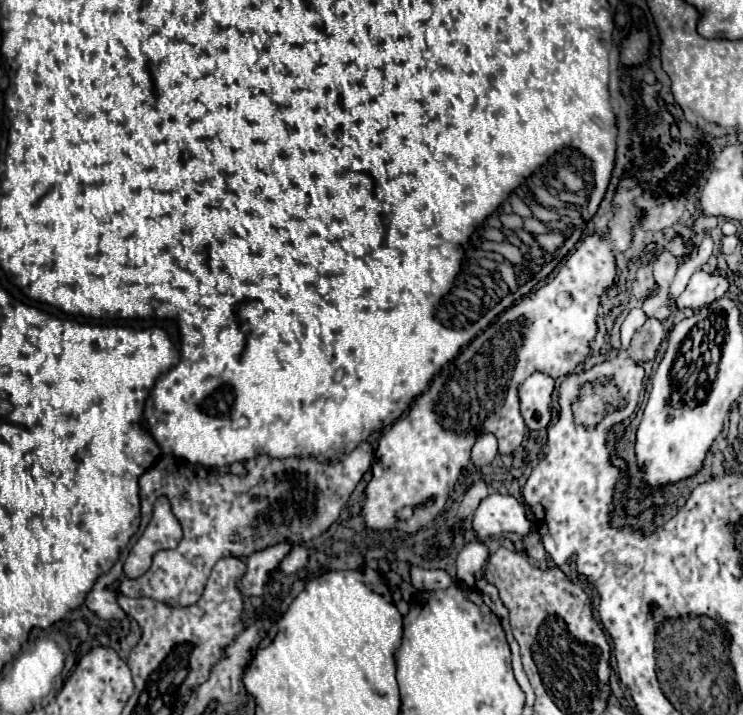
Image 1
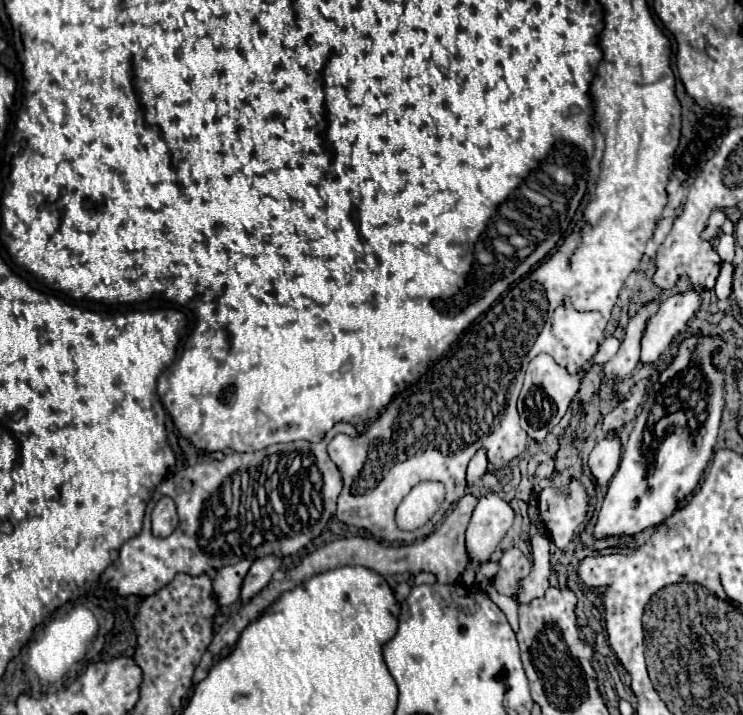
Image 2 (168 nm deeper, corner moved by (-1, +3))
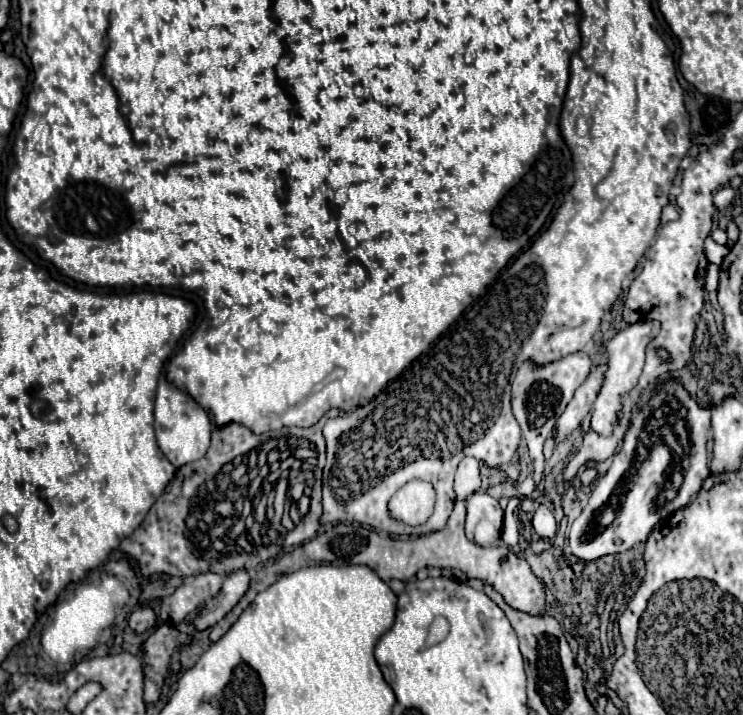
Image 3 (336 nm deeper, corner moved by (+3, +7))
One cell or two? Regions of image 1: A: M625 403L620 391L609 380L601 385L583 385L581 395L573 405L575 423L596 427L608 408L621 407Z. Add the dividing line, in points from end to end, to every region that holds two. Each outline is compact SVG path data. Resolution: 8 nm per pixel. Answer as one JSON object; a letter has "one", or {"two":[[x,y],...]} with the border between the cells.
{"A":"one"}

